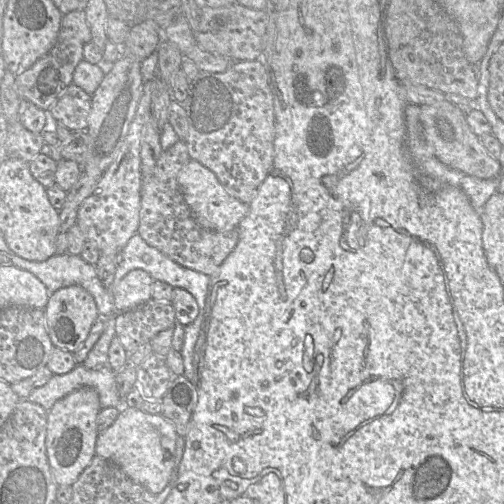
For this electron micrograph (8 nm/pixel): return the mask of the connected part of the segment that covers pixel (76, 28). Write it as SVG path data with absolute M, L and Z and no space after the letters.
M84 9L64 15L54 47L31 68L16 76L16 90L21 100L27 100L48 112L64 90L72 84L73 74L83 59L84 46L91 42L91 31Z

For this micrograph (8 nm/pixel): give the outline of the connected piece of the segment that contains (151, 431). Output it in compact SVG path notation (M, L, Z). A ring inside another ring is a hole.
M125 400L117 409L119 415L114 423L98 434L95 453L118 465L131 480L156 495L164 490L172 475L177 440L174 426L161 414L149 414L128 407Z

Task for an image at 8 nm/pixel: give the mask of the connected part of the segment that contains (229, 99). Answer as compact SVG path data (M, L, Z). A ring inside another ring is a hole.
M261 59L232 62L232 65L221 73L201 72L190 81L187 98L181 103L187 115L187 135L185 142L191 159L200 162L210 169L217 177L224 189L245 204L250 204L257 196L261 186L269 176L275 158L276 120L274 113L274 101L270 82L270 72L267 65Z

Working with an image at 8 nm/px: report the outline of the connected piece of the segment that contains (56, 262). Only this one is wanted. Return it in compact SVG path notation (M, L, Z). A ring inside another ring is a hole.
M14 253L8 254L8 256L12 265L35 275L47 287L50 293L66 286L79 285L93 296L99 314L115 316L116 313L120 313L115 309L111 290L105 287L99 280L95 265L87 263L79 255L71 255L69 253L62 255L55 254L45 261L29 261Z

